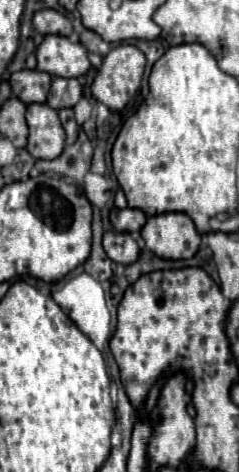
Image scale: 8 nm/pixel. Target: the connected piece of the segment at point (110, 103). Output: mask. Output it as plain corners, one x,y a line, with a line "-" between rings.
119,45
103,57
91,93
111,111
121,111
141,85
145,55
133,45

